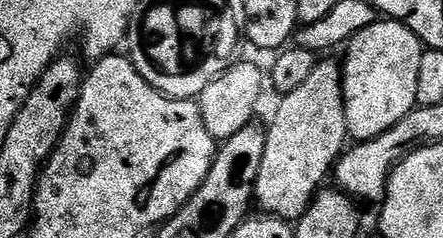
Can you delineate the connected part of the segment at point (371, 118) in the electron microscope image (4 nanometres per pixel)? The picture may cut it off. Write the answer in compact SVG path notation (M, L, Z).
M376 20L346 43L347 59L342 59L343 103L348 135L356 143L368 142L393 128L417 106L417 76L423 41L404 22Z

